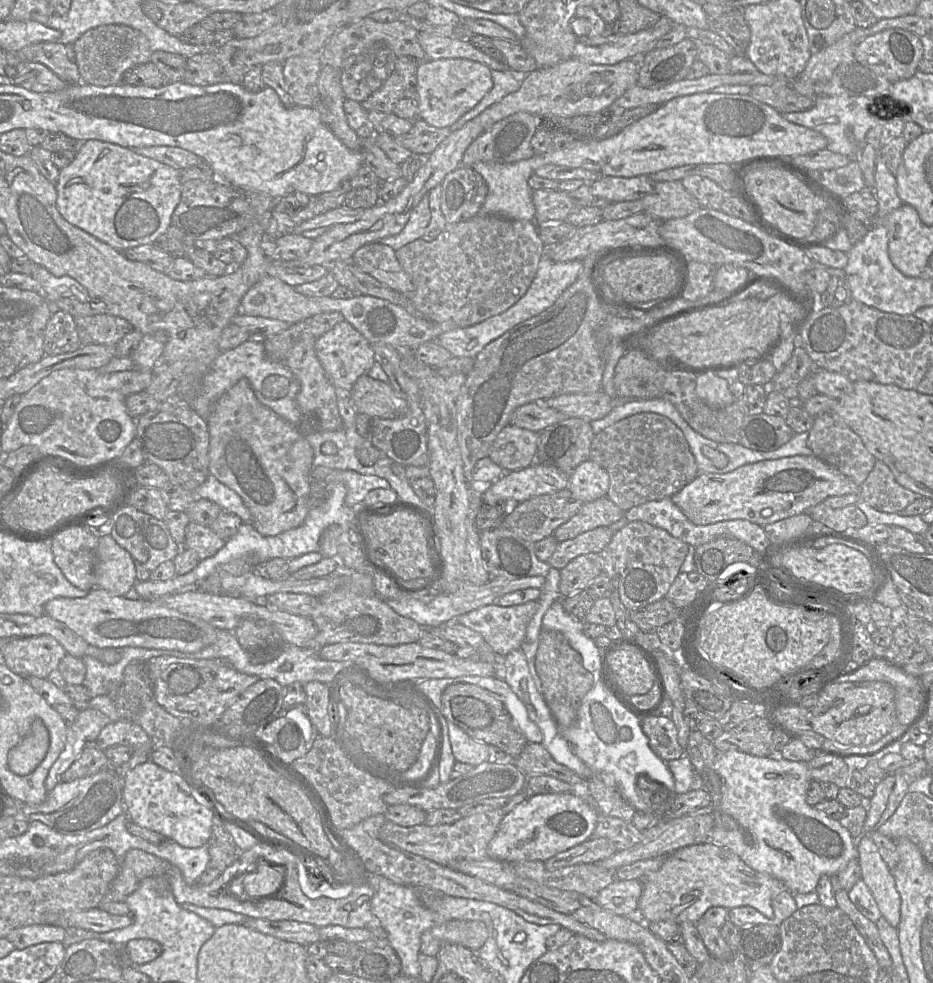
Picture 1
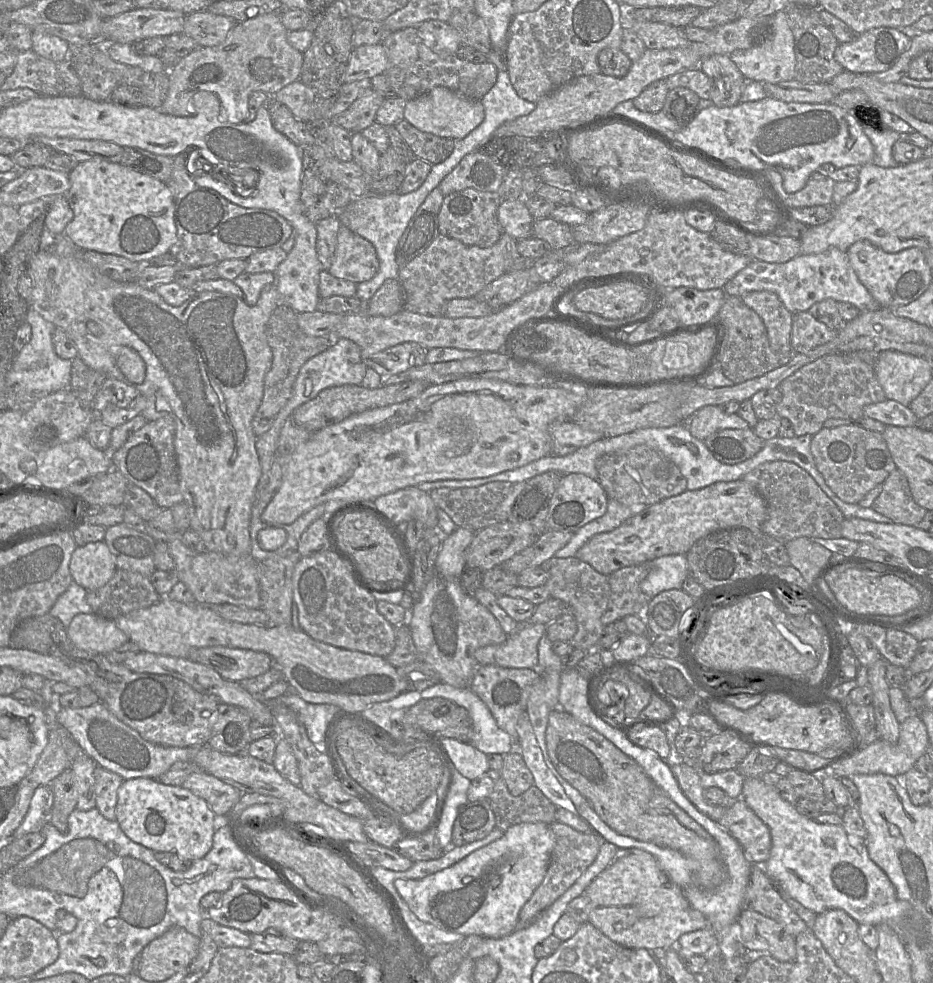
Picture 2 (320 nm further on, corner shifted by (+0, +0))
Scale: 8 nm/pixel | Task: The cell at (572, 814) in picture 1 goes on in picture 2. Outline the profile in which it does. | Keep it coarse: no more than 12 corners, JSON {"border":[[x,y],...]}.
{"border":[[511,826],[396,890],[420,920],[502,938],[543,881],[555,837]]}

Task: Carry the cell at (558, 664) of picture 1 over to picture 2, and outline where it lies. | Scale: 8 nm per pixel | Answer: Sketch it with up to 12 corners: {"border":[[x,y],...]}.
{"border":[[562,709],[546,747],[615,832],[725,879],[715,839],[632,758]]}

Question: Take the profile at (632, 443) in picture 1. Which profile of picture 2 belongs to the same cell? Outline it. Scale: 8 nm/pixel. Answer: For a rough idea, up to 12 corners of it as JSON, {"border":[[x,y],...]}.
{"border":[[646,445],[604,454],[608,499],[651,506],[687,490],[679,467]]}

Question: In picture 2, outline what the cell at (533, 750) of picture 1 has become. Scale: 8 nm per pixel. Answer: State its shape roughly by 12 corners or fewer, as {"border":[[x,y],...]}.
{"border":[[520,753],[503,756],[500,776],[513,796],[534,786]]}

